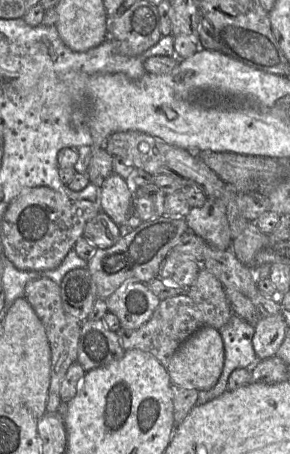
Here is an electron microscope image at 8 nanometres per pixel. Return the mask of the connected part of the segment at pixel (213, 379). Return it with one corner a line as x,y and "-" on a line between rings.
203,327
188,338
173,355
167,371
173,385
184,389
205,391
218,382
224,366
224,345
221,334
211,327

